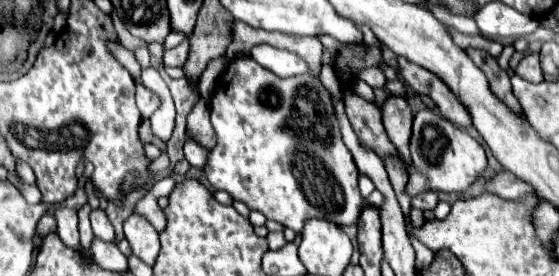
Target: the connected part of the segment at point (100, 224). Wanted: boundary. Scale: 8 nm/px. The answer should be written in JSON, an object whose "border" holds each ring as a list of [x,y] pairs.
{"border":[[[96,209],[90,213],[90,223],[92,223],[92,231],[98,239],[114,241],[114,227],[102,209]]]}

